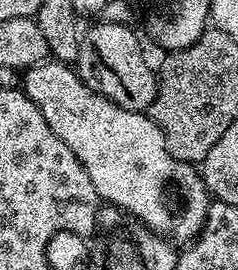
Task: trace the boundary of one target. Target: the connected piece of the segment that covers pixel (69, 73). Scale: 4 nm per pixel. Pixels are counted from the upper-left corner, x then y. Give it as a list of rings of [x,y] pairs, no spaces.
[[[55,59],[25,70],[20,85],[48,127],[80,159],[107,206],[125,209],[171,243],[189,243],[202,232],[212,198],[199,166],[170,154],[162,129],[149,115],[112,103],[84,84],[69,64]]]

